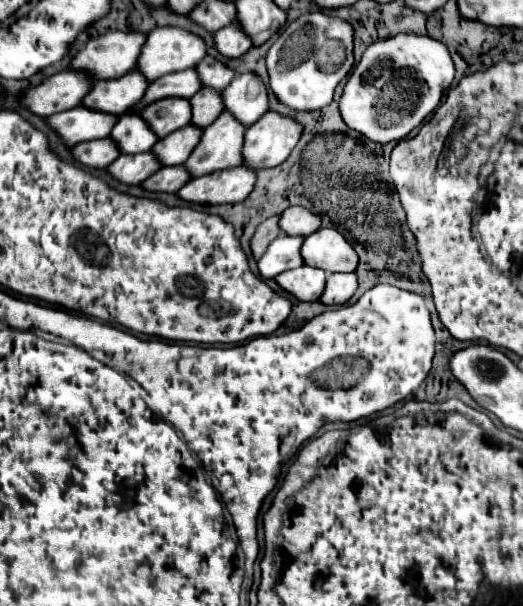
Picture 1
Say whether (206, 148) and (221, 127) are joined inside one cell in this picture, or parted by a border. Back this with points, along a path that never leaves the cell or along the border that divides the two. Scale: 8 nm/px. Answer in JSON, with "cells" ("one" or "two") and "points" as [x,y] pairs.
{"cells":"one","points":[[218,139]]}

